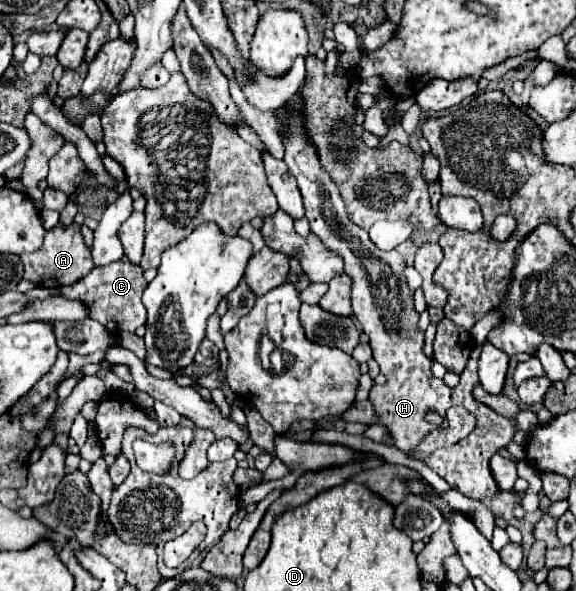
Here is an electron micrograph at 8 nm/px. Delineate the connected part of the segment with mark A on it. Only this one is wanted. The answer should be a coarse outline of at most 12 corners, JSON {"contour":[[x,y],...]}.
{"contour":[[58,223],[24,253],[24,279],[72,285],[94,267],[80,225]]}

